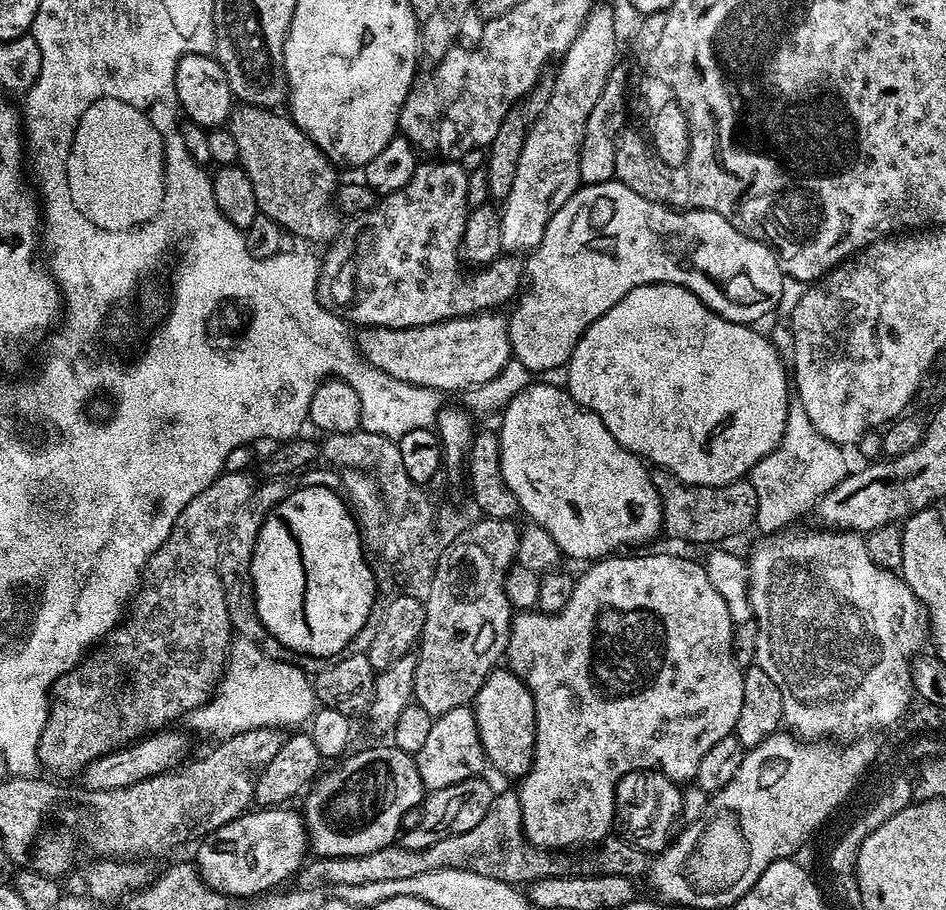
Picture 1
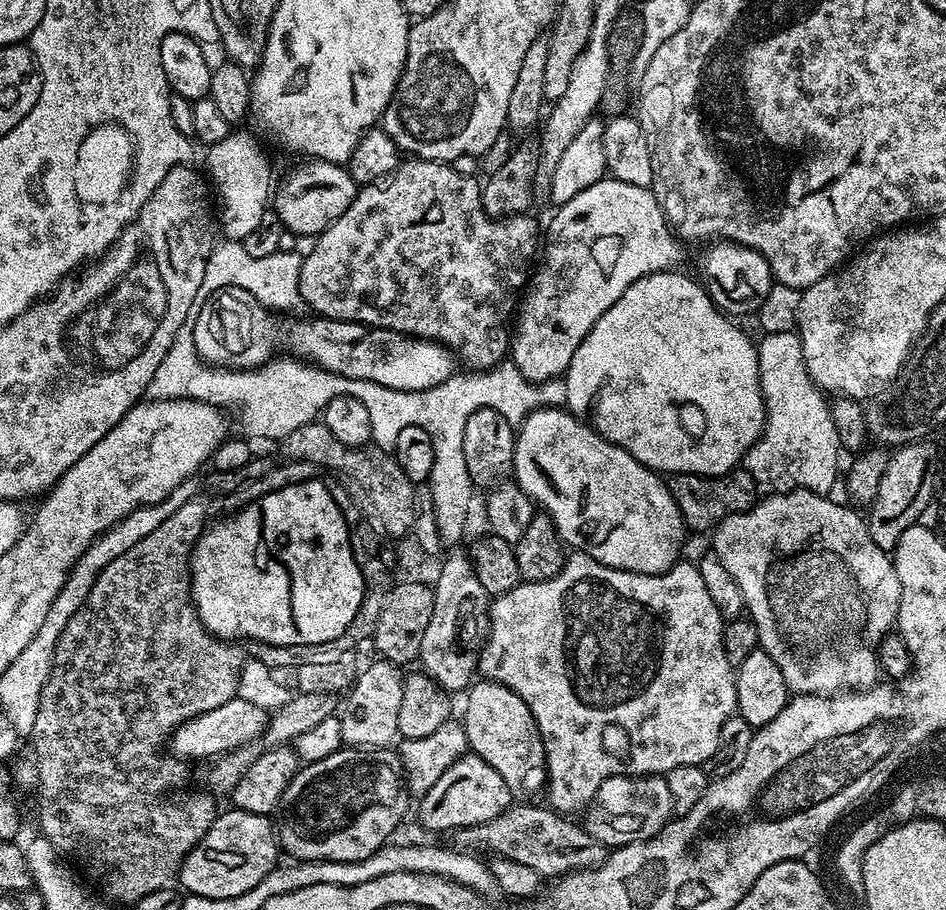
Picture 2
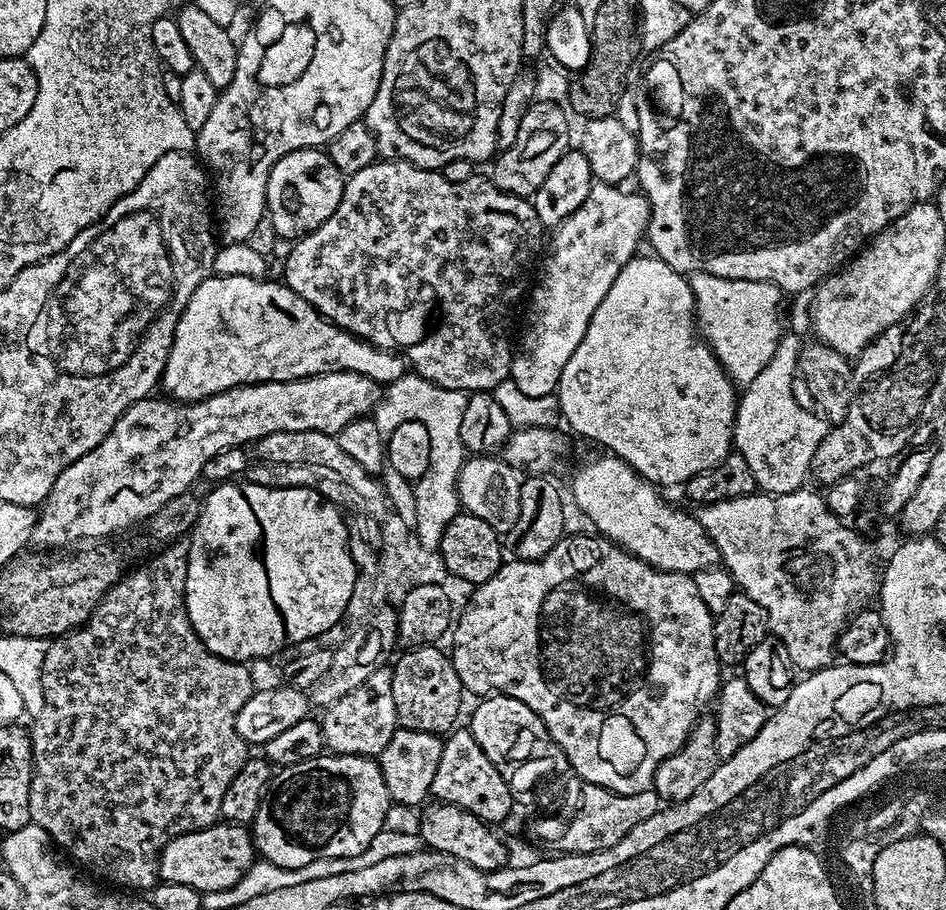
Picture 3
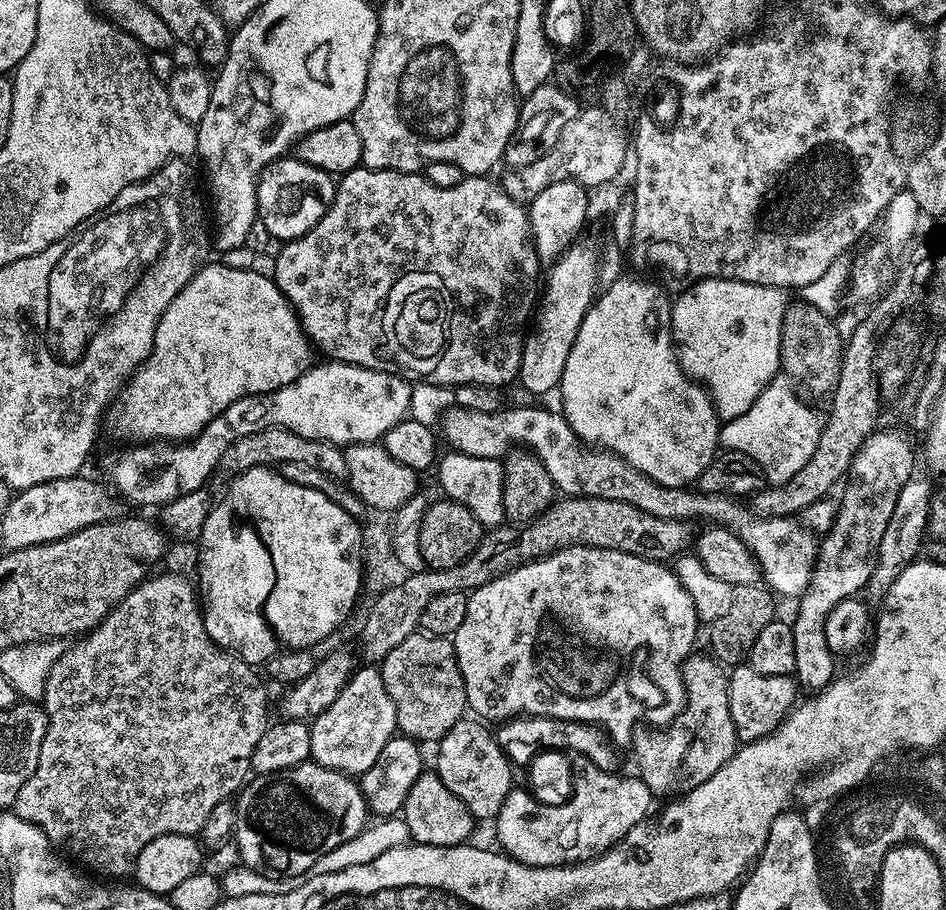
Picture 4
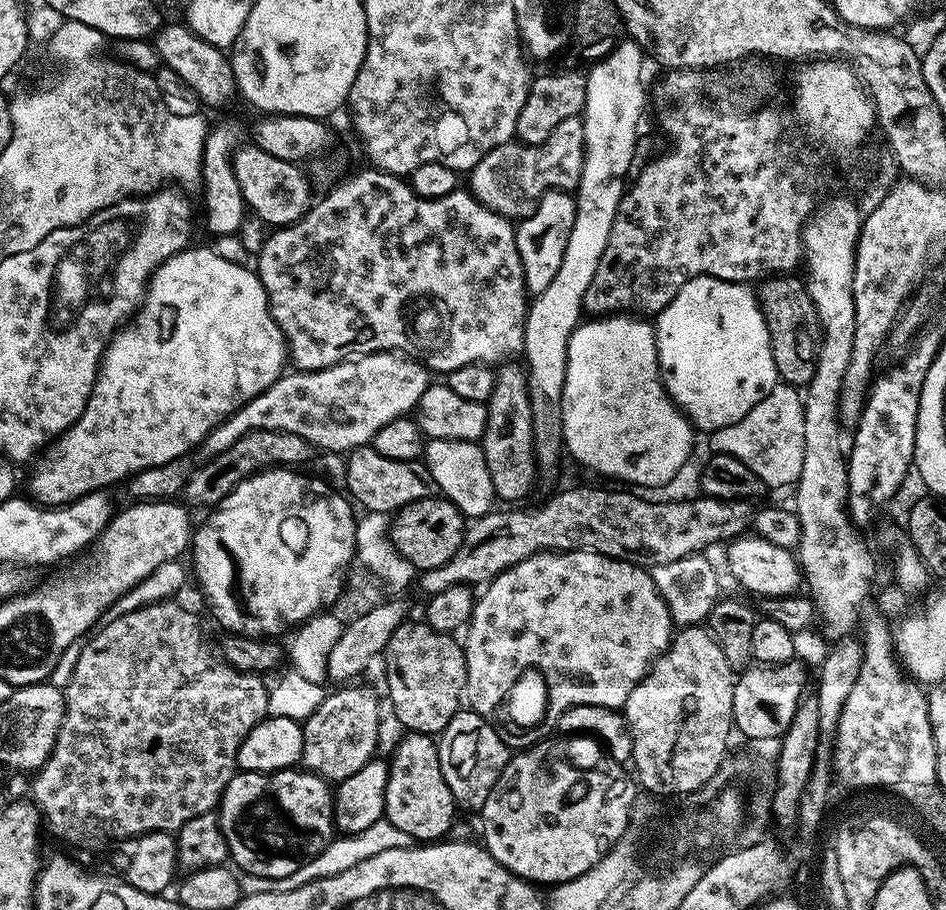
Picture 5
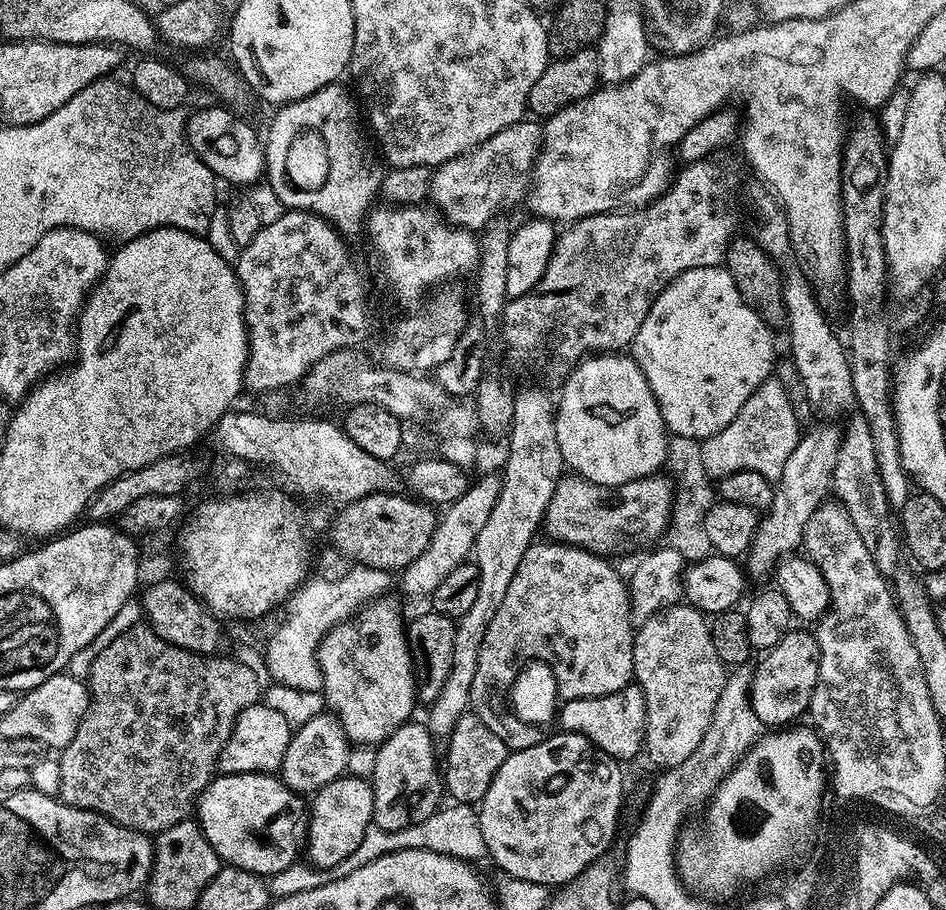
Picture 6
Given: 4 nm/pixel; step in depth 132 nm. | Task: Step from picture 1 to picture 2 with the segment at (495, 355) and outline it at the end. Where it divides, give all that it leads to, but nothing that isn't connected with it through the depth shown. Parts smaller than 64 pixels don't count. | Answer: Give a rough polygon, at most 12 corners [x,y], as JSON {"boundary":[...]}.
{"boundary":[[350,320],[289,322],[287,351],[403,392],[446,383],[453,353]]}

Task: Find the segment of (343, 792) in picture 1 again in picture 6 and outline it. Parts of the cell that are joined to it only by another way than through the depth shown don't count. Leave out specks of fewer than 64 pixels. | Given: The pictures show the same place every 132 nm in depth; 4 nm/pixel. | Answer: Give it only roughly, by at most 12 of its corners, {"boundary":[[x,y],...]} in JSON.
{"boundary":[[220,774],[194,819],[225,865],[271,878],[306,848],[279,775]]}

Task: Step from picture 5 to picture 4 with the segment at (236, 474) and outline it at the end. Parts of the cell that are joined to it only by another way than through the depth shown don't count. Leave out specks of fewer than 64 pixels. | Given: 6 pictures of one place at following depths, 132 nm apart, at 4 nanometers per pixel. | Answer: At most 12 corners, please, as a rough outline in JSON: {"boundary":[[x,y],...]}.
{"boundary":[[276,427],[238,438],[228,474],[286,462],[348,479],[343,447]]}

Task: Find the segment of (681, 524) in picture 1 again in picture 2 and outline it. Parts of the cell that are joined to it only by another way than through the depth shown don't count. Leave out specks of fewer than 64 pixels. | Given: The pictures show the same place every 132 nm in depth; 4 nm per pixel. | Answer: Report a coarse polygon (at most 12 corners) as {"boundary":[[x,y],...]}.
{"boundary":[[747,467],[667,481],[685,529],[711,533],[756,505]]}

